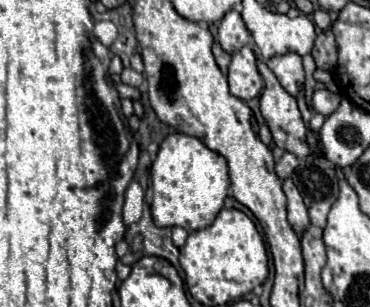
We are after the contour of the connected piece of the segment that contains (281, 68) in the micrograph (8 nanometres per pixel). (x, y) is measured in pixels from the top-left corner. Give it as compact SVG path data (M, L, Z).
M294 52L284 54L284 56L274 56L268 62L268 68L276 74L280 86L292 94L294 98L300 94L304 86L304 68L302 68L302 58L296 56Z

